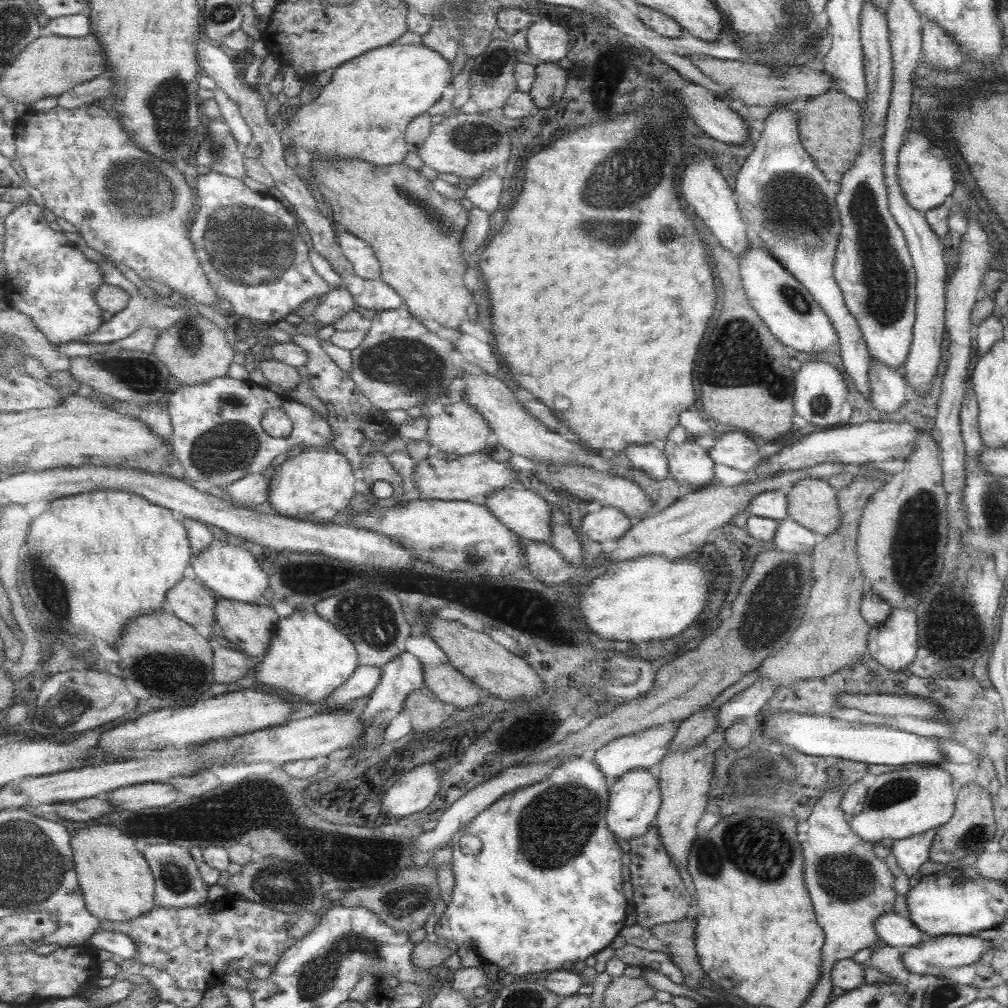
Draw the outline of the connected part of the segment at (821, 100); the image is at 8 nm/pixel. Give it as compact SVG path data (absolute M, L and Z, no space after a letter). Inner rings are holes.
M831 88L823 94L807 98L799 106L797 130L803 150L813 158L815 166L821 170L827 182L837 184L843 178L843 174L851 170L855 158L859 156L863 142L863 108L859 102Z

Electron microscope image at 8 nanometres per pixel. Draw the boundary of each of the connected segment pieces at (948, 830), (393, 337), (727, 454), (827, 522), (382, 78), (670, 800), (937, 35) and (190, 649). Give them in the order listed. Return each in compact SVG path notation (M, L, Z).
M965 784L963 788L959 788L953 816L935 830L935 836L929 846L929 860L937 864L951 864L951 862L959 862L969 854L981 854L987 840L999 838L997 822L995 822L997 814L999 808L995 804L995 798L991 798L991 794L983 790L979 784Z
M407 306L377 312L371 332L367 334L363 344L353 350L355 368L351 378L357 382L359 392L377 410L407 412L411 408L421 408L427 402L439 400L439 396L447 396L451 382L465 378L465 374L457 372L453 364L453 352L455 344L437 336L435 330L431 330L431 326L423 322L423 318L411 314Z
M723 432L723 436L717 438L715 446L709 450L711 460L715 464L751 474L767 462L767 458L759 454L759 444L755 442L757 440L753 436L745 436L745 432Z
M803 478L793 484L787 494L787 518L811 530L811 534L827 536L839 526L837 490L825 480Z
M391 44L383 46L381 50L371 50L371 54L363 54L347 64L343 64L339 70L333 72L331 82L321 88L321 94L315 102L307 106L299 106L297 114L287 122L291 134L289 148L291 152L297 148L303 148L311 154L313 162L331 162L331 160L365 160L375 166L399 166L405 162L409 154L409 142L407 142L407 128L411 122L415 122L419 116L427 114L431 106L435 106L441 98L447 98L451 94L453 74L451 74L451 62L431 50L429 46L415 46L415 44Z
M705 742L691 748L691 750L677 750L671 752L657 768L657 776L661 778L661 790L663 790L663 806L653 822L653 828L659 828L661 840L665 848L669 850L673 862L679 866L679 872L687 876L687 866L691 860L691 850L695 846L697 836L697 824L703 818L703 814L709 810L711 804L711 780L715 778L717 770L717 750L711 752Z
M923 22L921 28L921 54L923 54L923 62L931 64L935 70L947 70L953 72L957 70L965 60L965 56L961 56L961 46L957 42L953 42L953 38L949 38L949 34L945 34L941 30L941 26L937 26L935 22Z
M169 610L135 618L117 642L117 652L127 678L139 680L157 698L169 700L175 706L191 706L213 686L215 650L211 640Z

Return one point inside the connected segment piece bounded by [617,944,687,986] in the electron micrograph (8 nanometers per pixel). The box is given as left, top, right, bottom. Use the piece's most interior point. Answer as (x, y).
(655, 959)

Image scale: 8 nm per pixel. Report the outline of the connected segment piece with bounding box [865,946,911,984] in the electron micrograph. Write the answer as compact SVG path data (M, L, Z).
M889 946L873 948L873 954L869 956L869 960L865 964L869 968L873 968L873 970L885 974L885 976L889 976L897 984L907 984L907 978L909 978L911 972L905 970L905 964L901 962L901 954L903 954L903 950L889 948Z

